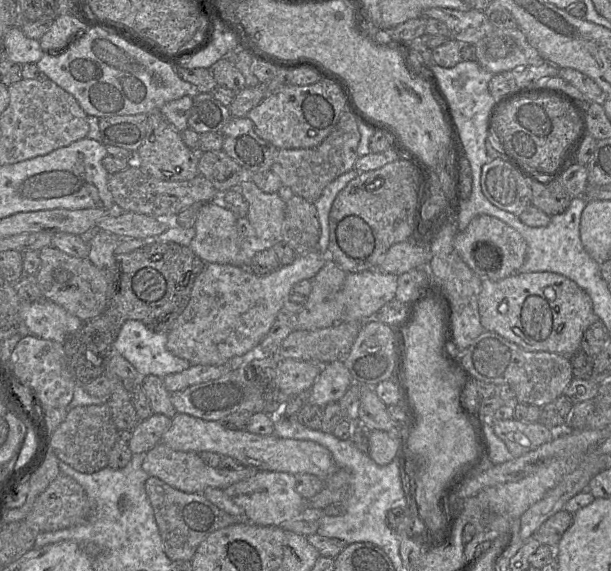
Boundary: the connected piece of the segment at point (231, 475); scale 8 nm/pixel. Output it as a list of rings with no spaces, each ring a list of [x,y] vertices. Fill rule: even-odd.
[[[162,442],[146,452],[142,468],[149,476],[157,477],[180,491],[197,494],[202,494],[209,487],[224,491],[227,487],[250,478],[258,472],[255,467],[244,467],[239,470],[213,468],[203,462],[199,453],[173,450]]]

